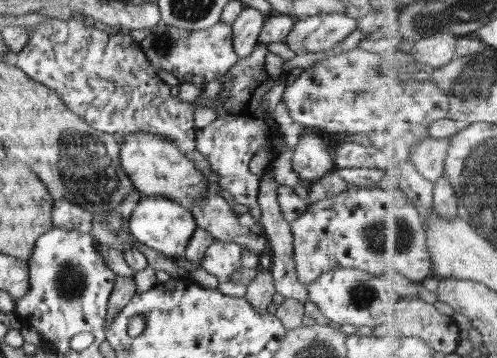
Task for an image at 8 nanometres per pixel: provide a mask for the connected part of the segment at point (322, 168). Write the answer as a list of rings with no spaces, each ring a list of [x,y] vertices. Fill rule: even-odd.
[[[303,126],[299,142],[292,151],[291,164],[300,182],[306,185],[337,169],[330,147],[309,126]]]

